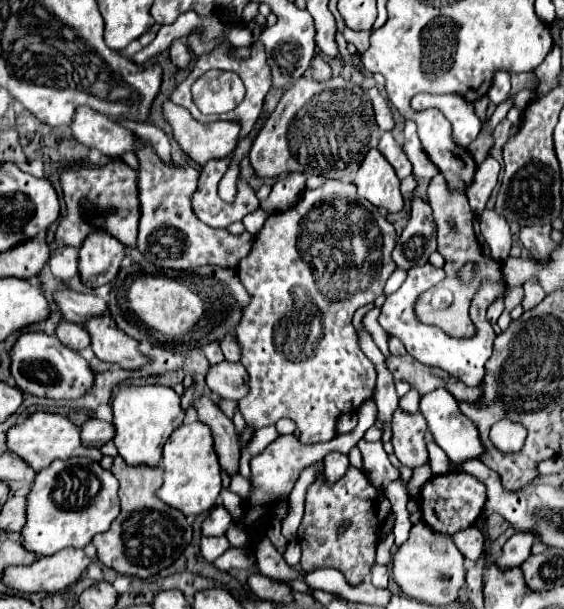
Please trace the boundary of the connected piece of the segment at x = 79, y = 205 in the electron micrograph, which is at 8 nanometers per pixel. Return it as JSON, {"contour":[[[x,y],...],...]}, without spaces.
{"contour":[[[113,159],[103,167],[81,167],[61,173],[61,187],[65,199],[65,217],[59,221],[55,239],[65,245],[79,247],[93,231],[107,231],[125,247],[135,247],[139,225],[139,199],[137,199],[137,173],[123,161]]]}

